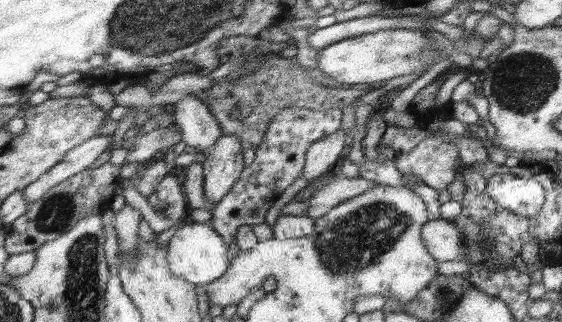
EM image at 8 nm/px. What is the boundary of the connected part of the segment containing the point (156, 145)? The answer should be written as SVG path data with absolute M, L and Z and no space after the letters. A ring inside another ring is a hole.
M173 123L168 127L152 130L141 136L135 136L130 142L134 145L132 149L127 149L128 154L125 158L125 164L136 161L143 163L152 155L160 150L166 150L173 144L181 141L181 133L179 127Z

